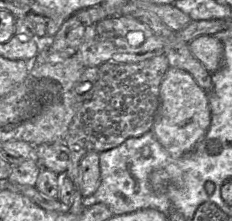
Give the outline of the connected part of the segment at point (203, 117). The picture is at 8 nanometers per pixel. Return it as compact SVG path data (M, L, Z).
M169 67L159 90L159 106L150 130L170 154L190 151L203 139L211 122L207 92L186 71Z

